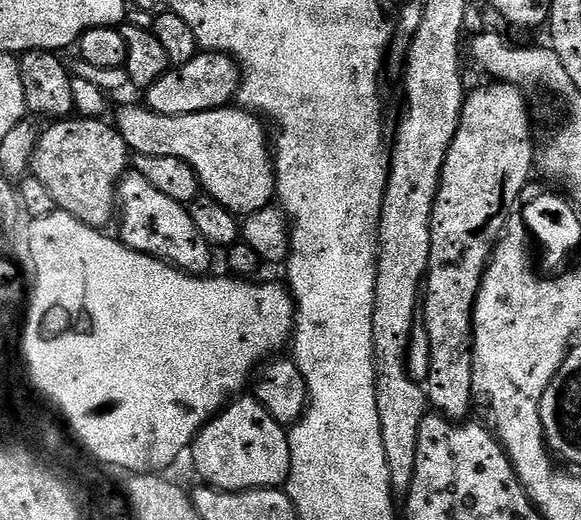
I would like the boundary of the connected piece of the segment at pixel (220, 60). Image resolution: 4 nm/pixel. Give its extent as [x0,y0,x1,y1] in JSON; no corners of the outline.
[146,51,242,116]

